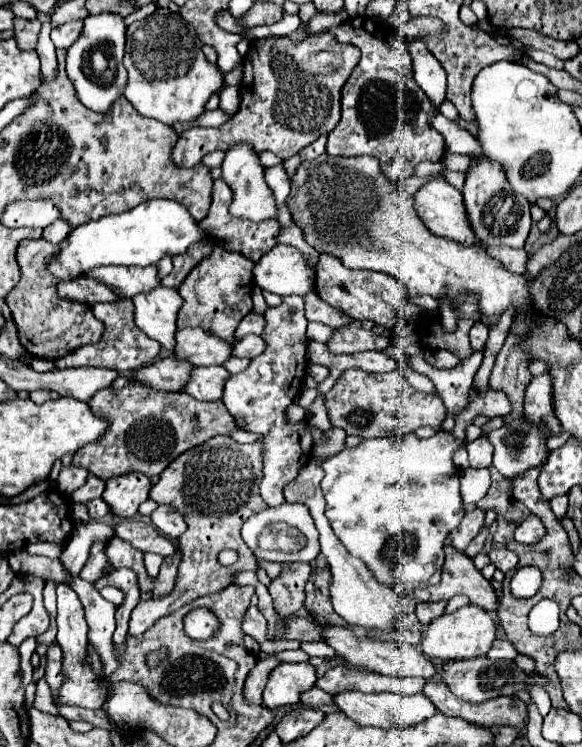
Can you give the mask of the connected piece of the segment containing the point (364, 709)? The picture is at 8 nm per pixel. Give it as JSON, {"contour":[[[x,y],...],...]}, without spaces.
{"contour":[[[346,691],[334,695],[334,703],[358,725],[370,725],[370,727],[380,727],[380,729],[392,729],[392,727],[408,727],[420,721],[426,721],[434,715],[438,715],[438,709],[434,703],[418,693],[418,695],[396,695],[396,693],[358,693],[358,691]]]}

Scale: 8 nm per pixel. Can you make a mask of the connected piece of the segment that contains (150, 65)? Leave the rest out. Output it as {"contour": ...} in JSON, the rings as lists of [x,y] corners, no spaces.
{"contour":[[[158,7],[156,13],[128,27],[124,67],[128,69],[124,97],[140,115],[158,119],[166,125],[196,119],[204,113],[210,95],[222,87],[222,73],[204,57],[194,27],[186,25],[182,15],[170,9]]]}

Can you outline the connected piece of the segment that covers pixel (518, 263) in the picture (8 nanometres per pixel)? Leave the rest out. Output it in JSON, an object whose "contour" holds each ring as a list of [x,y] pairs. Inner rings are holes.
{"contour":[[[486,247],[486,251],[502,261],[502,265],[512,273],[524,273],[526,271],[526,251],[524,249],[512,249],[512,247]]]}

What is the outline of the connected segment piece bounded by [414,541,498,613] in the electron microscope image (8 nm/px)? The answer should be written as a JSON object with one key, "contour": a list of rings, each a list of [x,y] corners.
{"contour":[[[450,541],[444,545],[446,561],[442,567],[442,579],[438,585],[418,589],[414,595],[418,601],[450,601],[454,595],[466,595],[472,605],[486,609],[488,613],[498,611],[498,595],[488,579],[474,567],[472,559],[462,551],[456,551]]]}

